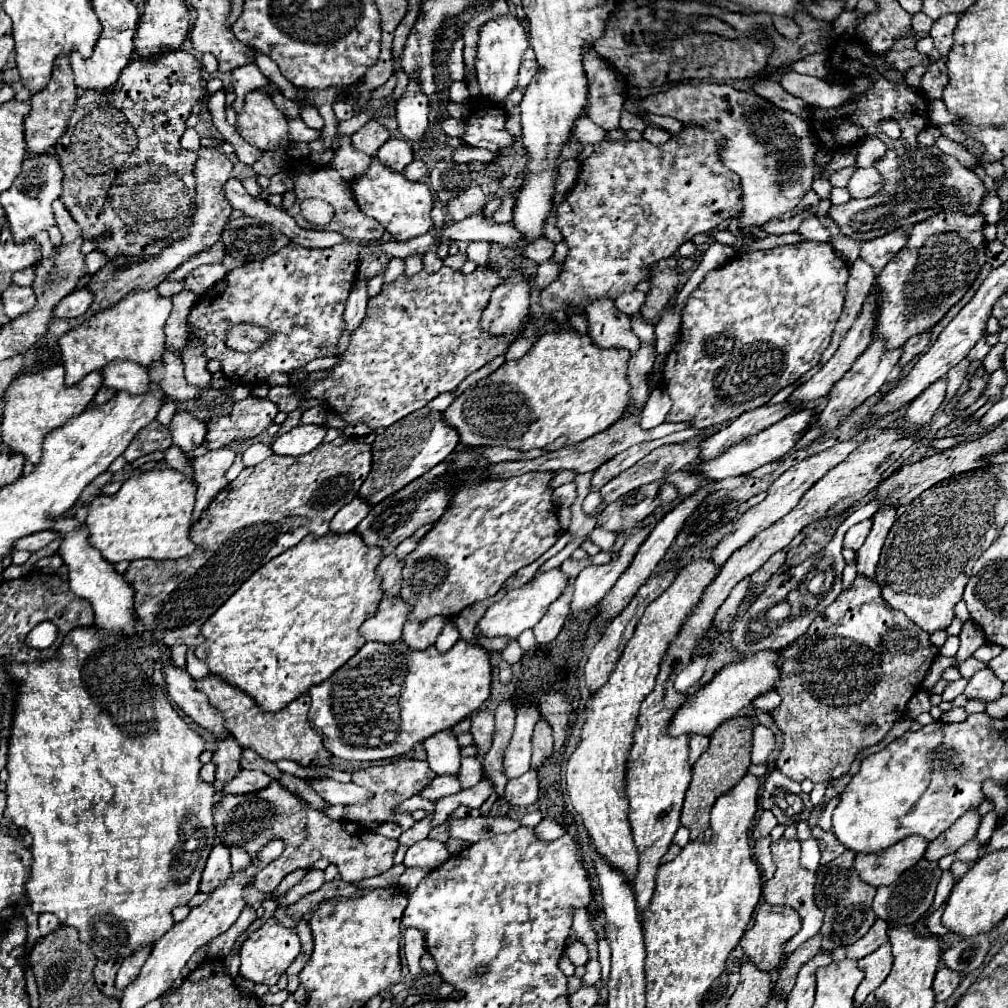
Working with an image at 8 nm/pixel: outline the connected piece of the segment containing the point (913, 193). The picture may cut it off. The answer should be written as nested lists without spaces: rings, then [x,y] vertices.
[[[911,145],[887,151],[875,169],[883,173],[883,187],[873,197],[851,199],[845,205],[831,205],[829,217],[841,227],[841,233],[857,241],[869,241],[883,237],[885,233],[899,231],[901,227],[911,227],[923,219],[933,217],[941,211],[967,211],[979,209],[987,189],[977,173],[963,167],[955,157],[941,153],[935,145]]]

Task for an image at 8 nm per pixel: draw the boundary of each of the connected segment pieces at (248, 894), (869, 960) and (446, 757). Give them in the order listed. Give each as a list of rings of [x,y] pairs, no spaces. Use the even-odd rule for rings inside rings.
[[[249,885],[249,889],[245,889],[245,903],[247,903],[249,907],[253,907],[253,905],[259,905],[259,901],[263,901],[265,897],[273,897],[273,895],[261,893],[259,889],[255,889],[255,887],[251,887],[251,885]]]
[[[885,943],[881,945],[879,949],[875,949],[873,953],[865,955],[863,959],[857,961],[859,969],[865,973],[865,979],[861,981],[861,985],[857,987],[857,993],[855,993],[855,1005],[859,1007],[865,997],[875,991],[883,981],[885,977],[889,975],[891,971],[891,965],[893,965],[893,955],[891,955],[891,945]]]
[[[451,731],[435,733],[433,737],[425,739],[425,751],[427,751],[427,763],[433,773],[437,775],[457,775],[461,767],[461,749],[457,745],[457,739],[451,735]]]

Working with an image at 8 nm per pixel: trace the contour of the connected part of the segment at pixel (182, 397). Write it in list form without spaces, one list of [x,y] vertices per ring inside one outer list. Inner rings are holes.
[[[167,351],[163,355],[163,359],[151,367],[149,381],[159,385],[163,395],[173,403],[189,401],[189,399],[197,397],[197,393],[199,393],[199,389],[187,385],[185,377],[183,377],[183,363],[171,351]]]

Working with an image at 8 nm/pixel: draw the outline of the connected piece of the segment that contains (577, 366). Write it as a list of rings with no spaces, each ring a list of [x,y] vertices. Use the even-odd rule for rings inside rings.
[[[563,331],[563,333],[547,333],[543,335],[535,345],[533,349],[523,355],[521,359],[517,361],[509,361],[509,363],[503,363],[495,373],[491,373],[489,377],[481,379],[475,387],[469,387],[463,395],[459,395],[445,411],[443,411],[443,421],[449,423],[449,427],[457,429],[459,433],[459,443],[461,445],[471,445],[471,447],[499,447],[499,445],[505,445],[509,449],[519,449],[519,451],[531,451],[531,449],[545,449],[547,445],[551,445],[555,439],[559,437],[565,437],[565,445],[577,445],[601,431],[605,431],[611,423],[615,423],[619,417],[621,417],[621,411],[625,407],[625,401],[627,401],[627,393],[629,393],[629,383],[627,383],[627,361],[629,361],[629,351],[627,349],[599,349],[591,343],[591,339],[587,335],[581,335],[577,331]]]

